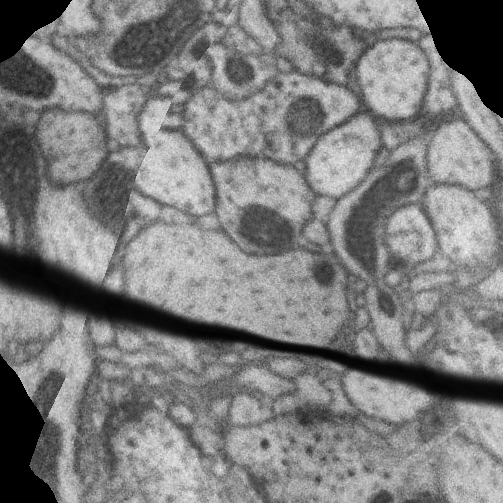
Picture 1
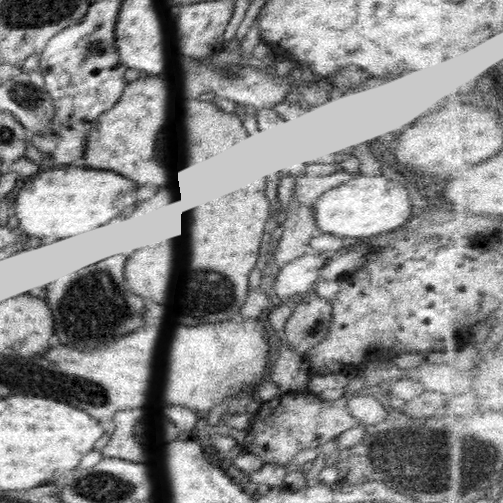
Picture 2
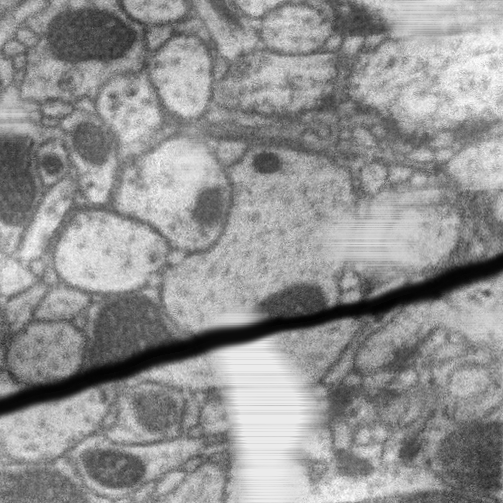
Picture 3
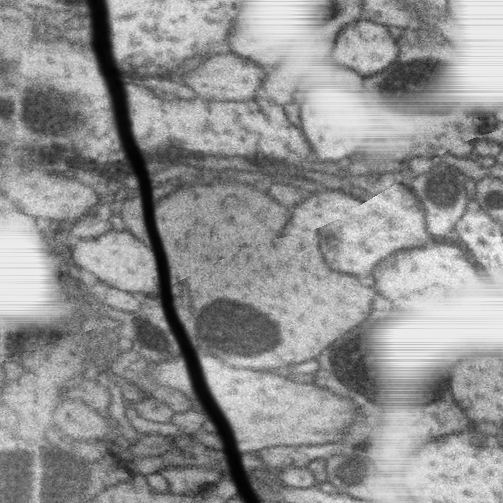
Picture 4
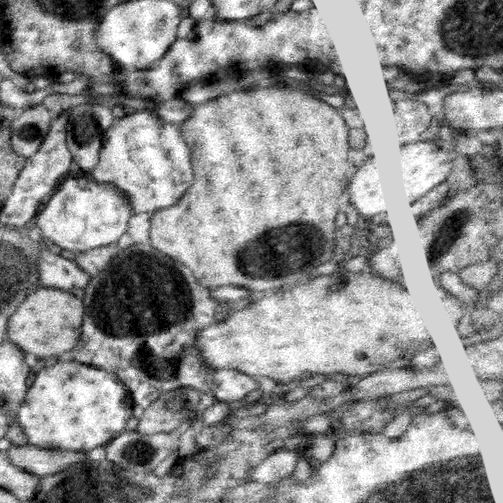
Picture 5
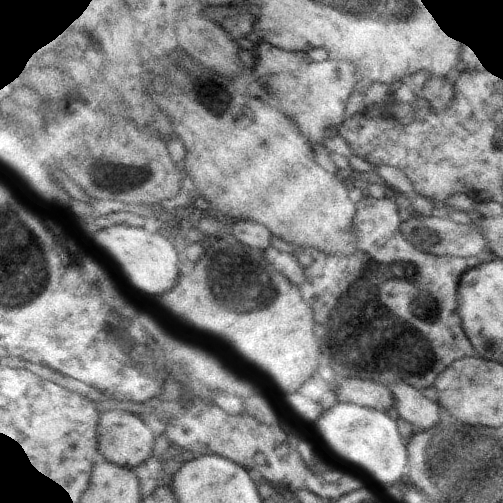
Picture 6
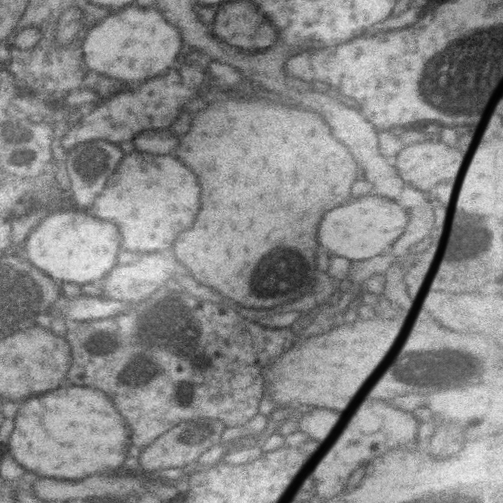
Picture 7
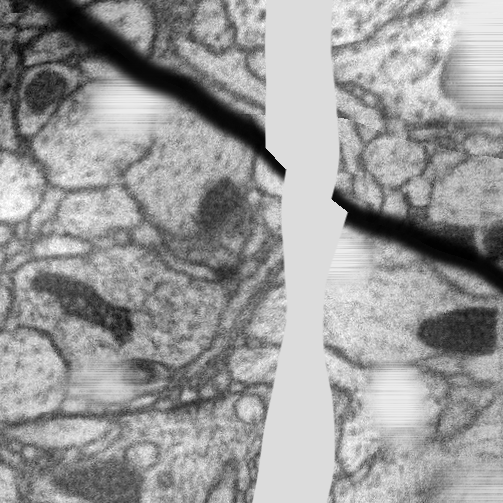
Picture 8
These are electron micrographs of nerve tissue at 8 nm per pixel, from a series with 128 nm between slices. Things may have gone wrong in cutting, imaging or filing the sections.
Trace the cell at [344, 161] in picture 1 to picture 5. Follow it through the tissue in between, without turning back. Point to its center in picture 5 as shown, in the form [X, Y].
[135, 35]

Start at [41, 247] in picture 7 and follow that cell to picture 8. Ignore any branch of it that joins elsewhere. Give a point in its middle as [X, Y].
[3, 187]

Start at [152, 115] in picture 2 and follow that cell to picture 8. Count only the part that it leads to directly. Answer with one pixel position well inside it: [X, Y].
[96, 131]

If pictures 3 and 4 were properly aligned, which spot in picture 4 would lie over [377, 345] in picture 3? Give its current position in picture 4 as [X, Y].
[172, 385]

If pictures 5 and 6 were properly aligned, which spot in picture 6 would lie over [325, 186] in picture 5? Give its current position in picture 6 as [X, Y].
[168, 294]

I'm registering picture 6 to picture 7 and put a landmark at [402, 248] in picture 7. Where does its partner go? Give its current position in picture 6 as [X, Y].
[133, 221]

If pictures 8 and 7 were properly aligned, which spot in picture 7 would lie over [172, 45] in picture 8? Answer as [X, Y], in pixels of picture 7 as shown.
[190, 44]

